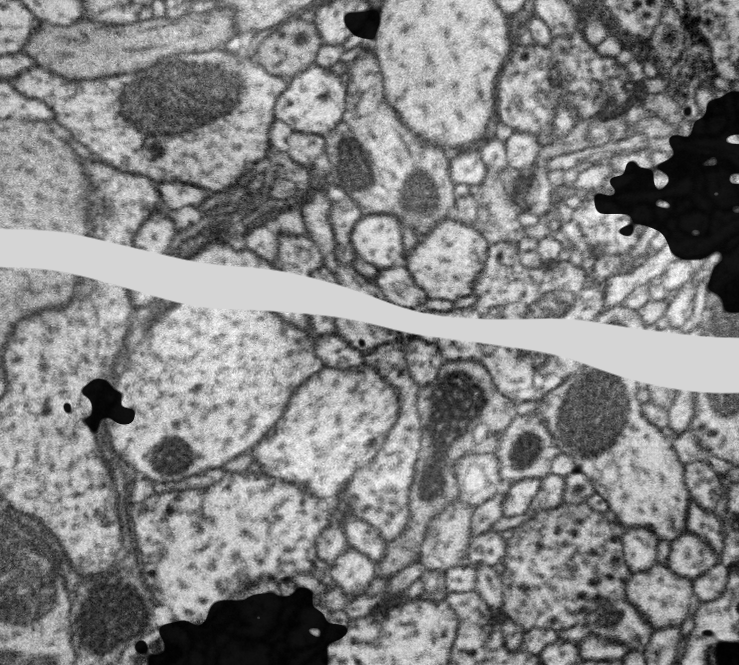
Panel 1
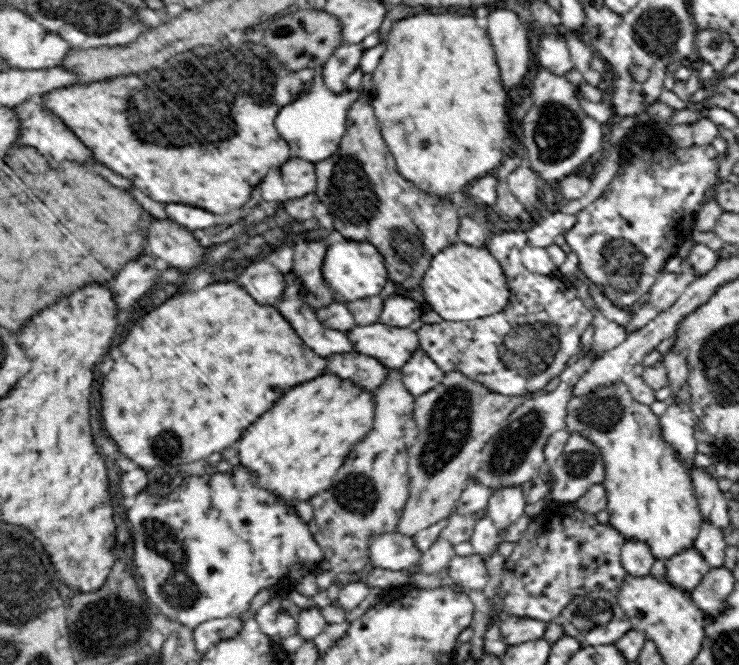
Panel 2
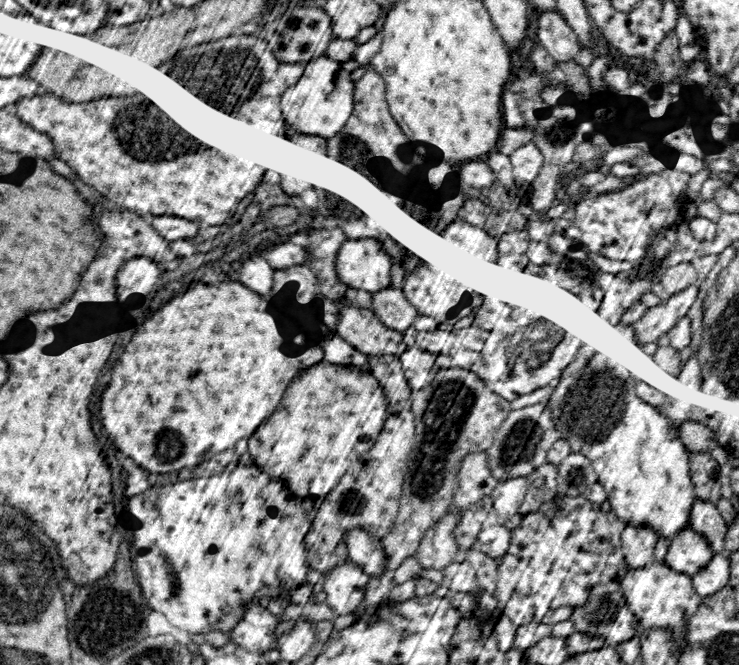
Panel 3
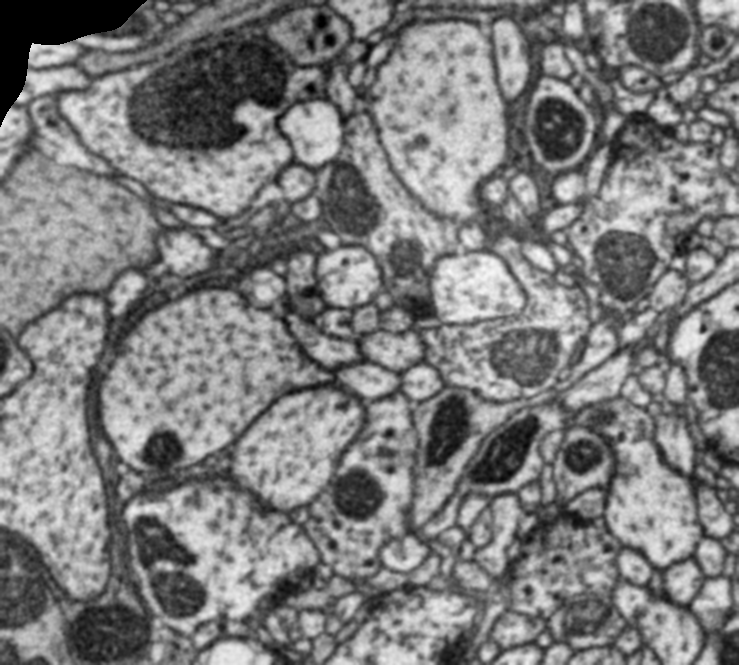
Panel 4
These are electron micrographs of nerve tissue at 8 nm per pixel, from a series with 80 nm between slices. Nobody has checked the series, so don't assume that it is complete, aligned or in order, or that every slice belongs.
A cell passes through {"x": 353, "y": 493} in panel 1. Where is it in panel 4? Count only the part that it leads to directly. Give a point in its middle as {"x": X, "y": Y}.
{"x": 369, "y": 501}

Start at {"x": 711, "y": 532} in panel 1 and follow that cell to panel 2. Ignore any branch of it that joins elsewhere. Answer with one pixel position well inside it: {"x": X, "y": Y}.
{"x": 710, "y": 544}

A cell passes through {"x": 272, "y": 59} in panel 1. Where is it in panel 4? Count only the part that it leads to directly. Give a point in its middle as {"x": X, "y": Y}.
{"x": 312, "y": 36}

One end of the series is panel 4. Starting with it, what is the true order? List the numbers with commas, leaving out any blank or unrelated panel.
4, 2, 3, 1

